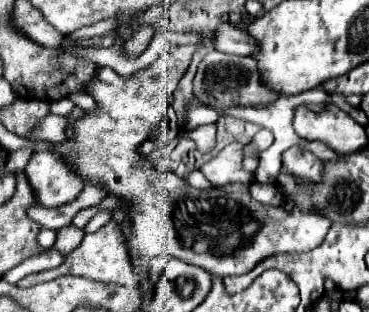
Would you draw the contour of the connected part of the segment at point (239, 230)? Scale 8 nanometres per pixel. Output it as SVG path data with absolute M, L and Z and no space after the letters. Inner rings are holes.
M170 46L158 60L154 60L148 68L140 70L132 76L120 76L112 68L102 66L94 80L88 84L90 94L98 102L98 112L86 112L84 118L76 120L74 124L74 140L68 140L66 144L56 144L56 152L62 154L88 182L100 182L108 194L116 194L128 202L128 214L132 222L132 240L130 240L130 252L134 256L158 256L162 252L176 254L176 258L200 266L214 276L240 276L250 272L258 262L278 256L278 254L300 254L316 248L324 236L330 230L330 220L308 212L302 214L298 208L294 208L292 214L286 214L280 206L266 206L256 202L248 186L250 184L228 184L220 188L206 188L198 190L188 184L184 184L182 178L176 174L164 176L156 170L154 164L146 162L142 154L136 152L136 148L144 140L156 138L156 130L160 121L164 118L166 110L173 105L173 92L180 78L188 70L192 56L198 46Z

